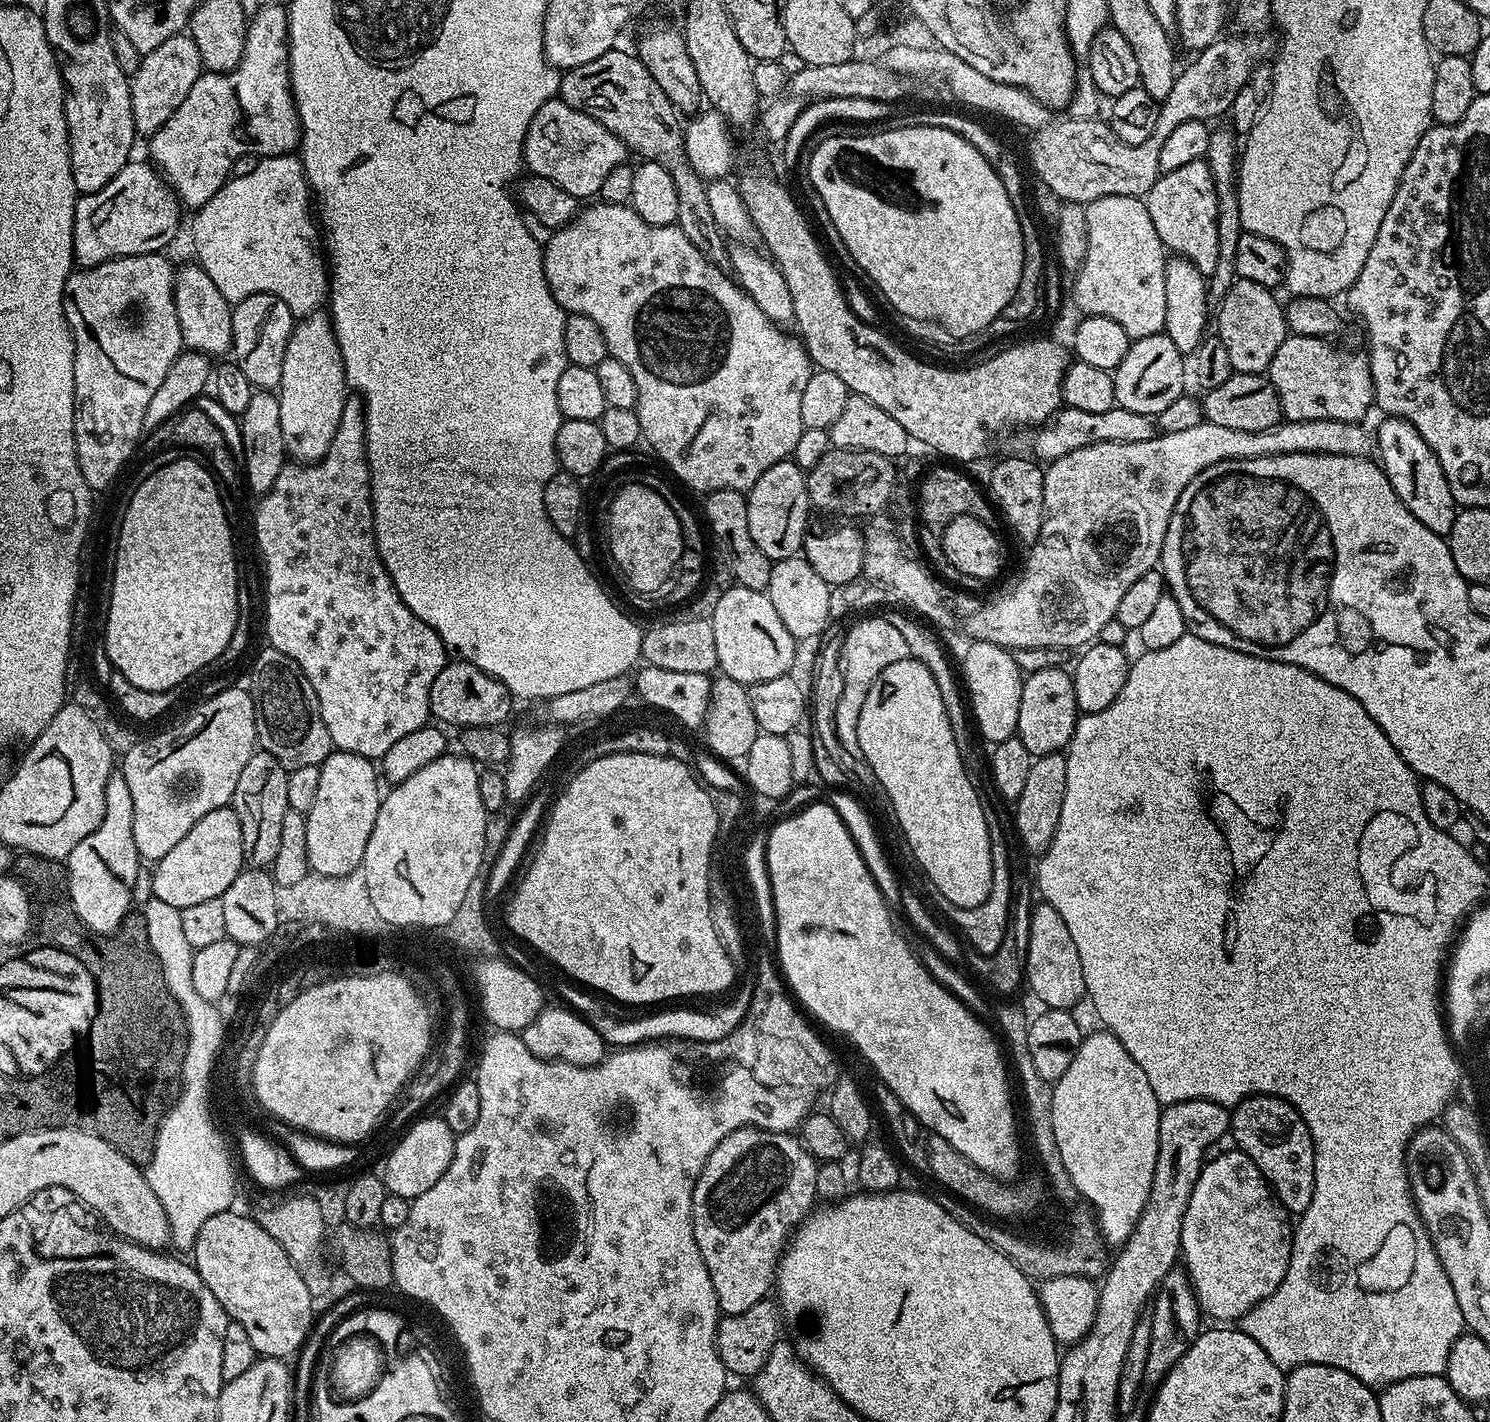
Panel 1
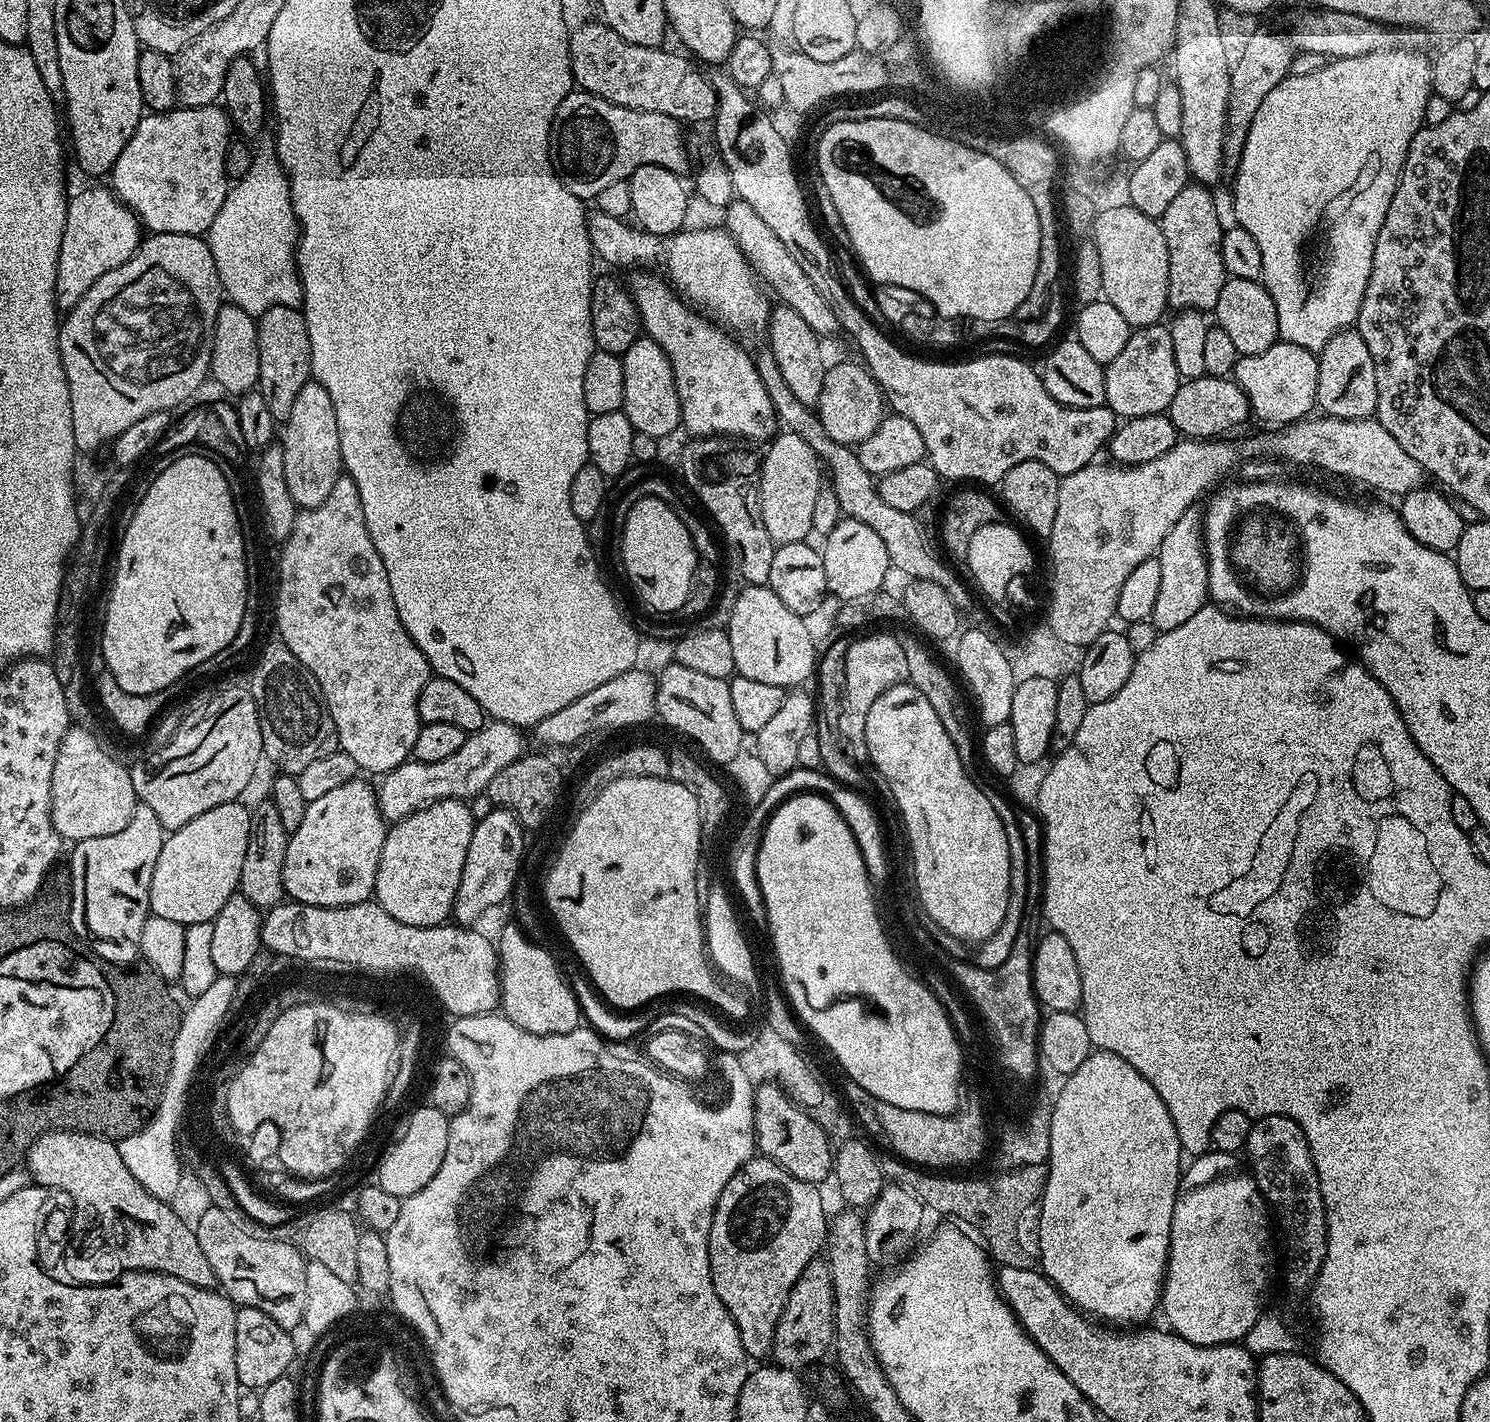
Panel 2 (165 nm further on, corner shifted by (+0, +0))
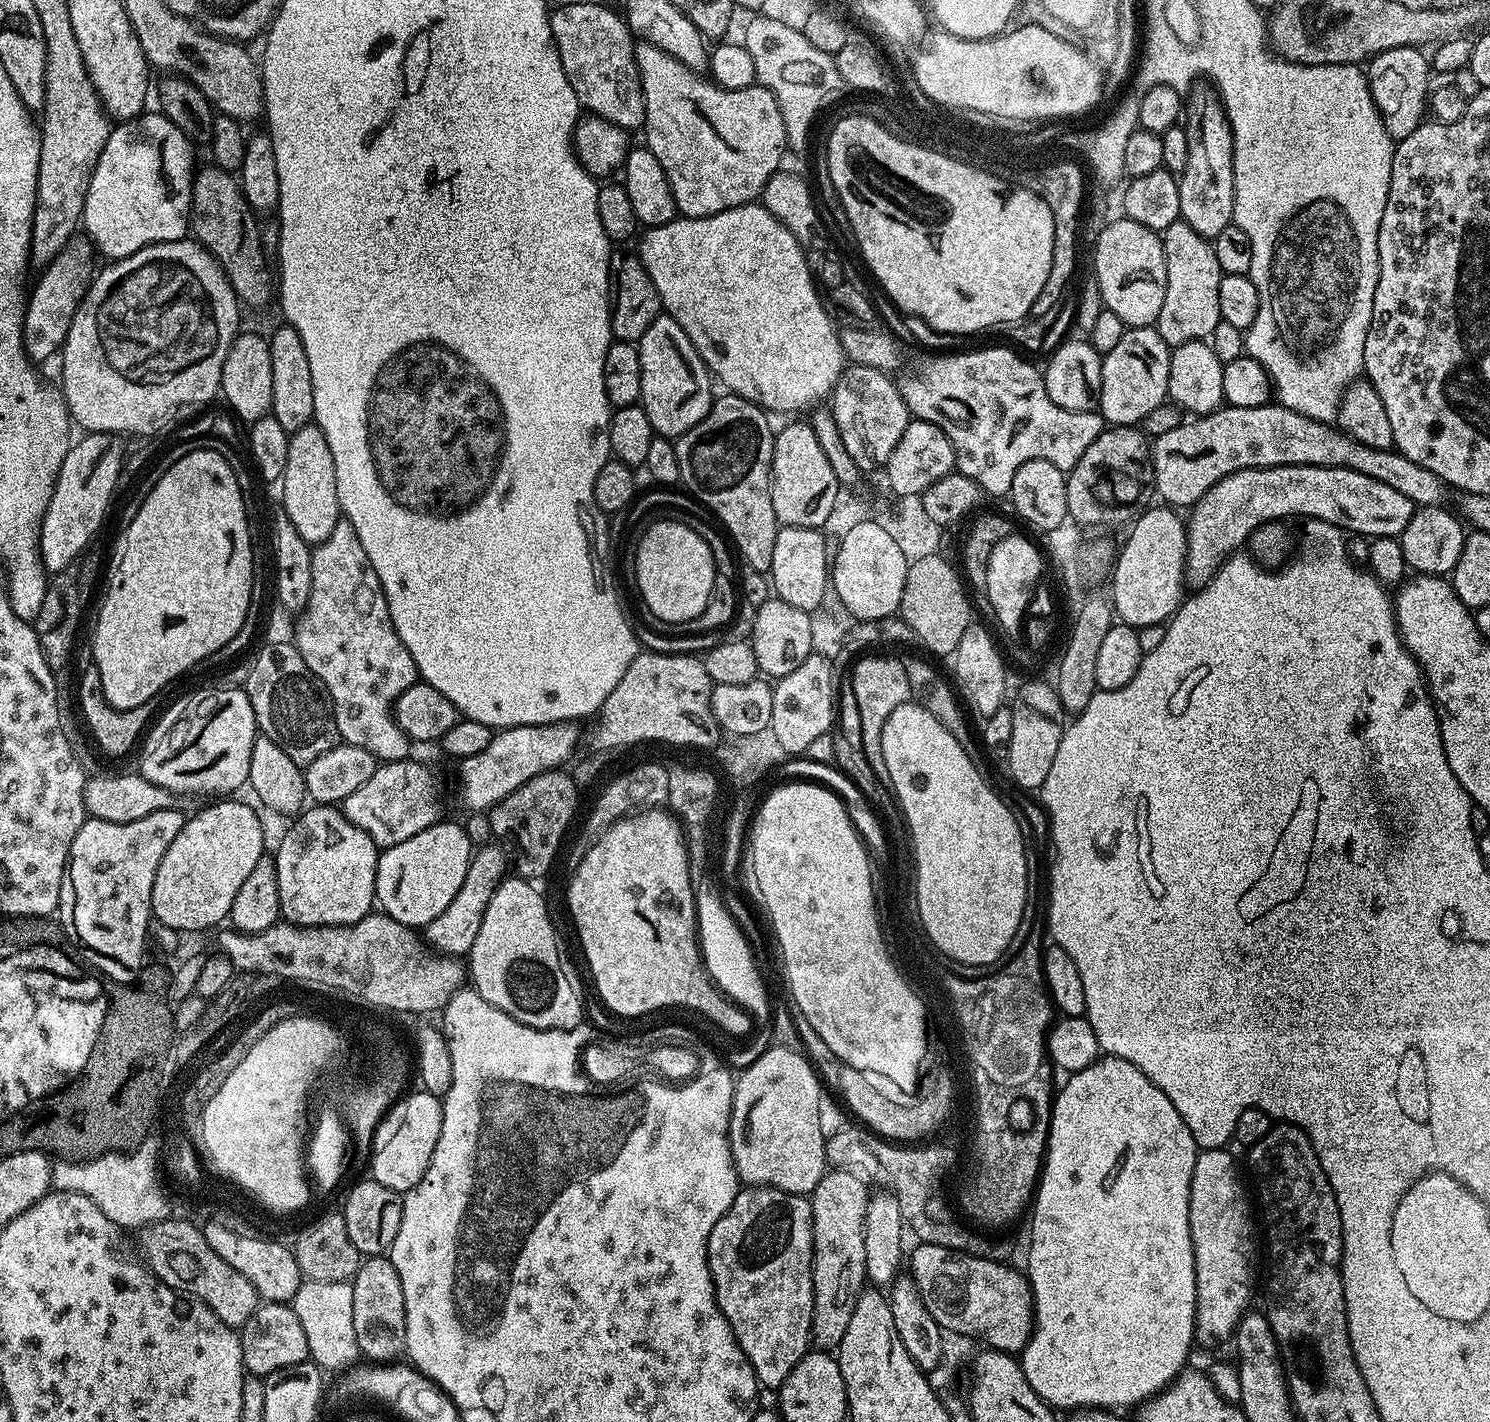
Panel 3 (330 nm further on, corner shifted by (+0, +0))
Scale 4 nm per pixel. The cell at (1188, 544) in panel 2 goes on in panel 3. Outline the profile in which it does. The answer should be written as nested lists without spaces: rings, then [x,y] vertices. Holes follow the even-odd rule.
[[[1287,464],[1273,468],[1247,468],[1238,470],[1226,478],[1222,478],[1196,504],[1192,505],[1186,516],[1188,537],[1186,538],[1186,562],[1184,563],[1184,582],[1189,589],[1203,588],[1214,578],[1214,574],[1228,561],[1228,557],[1245,547],[1246,541],[1257,528],[1264,524],[1283,521],[1283,516],[1300,516],[1313,518],[1327,524],[1335,524],[1345,533],[1357,532],[1367,538],[1391,536],[1398,538],[1402,530],[1406,530],[1406,522],[1416,512],[1417,505],[1401,494],[1386,486],[1386,482],[1378,482],[1378,478],[1370,478],[1370,474],[1358,474],[1358,470],[1349,468],[1327,468],[1313,464]]]

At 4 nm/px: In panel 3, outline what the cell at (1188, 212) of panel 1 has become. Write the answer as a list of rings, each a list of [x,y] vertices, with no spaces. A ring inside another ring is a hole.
[[[1182,219],[1164,229],[1162,239],[1166,254],[1166,298],[1162,301],[1162,310],[1154,327],[1158,334],[1162,334],[1169,349],[1182,346],[1186,342],[1208,340],[1214,326],[1218,326],[1221,320],[1218,286],[1222,273],[1212,249],[1212,241],[1198,234],[1198,230],[1193,230]]]

